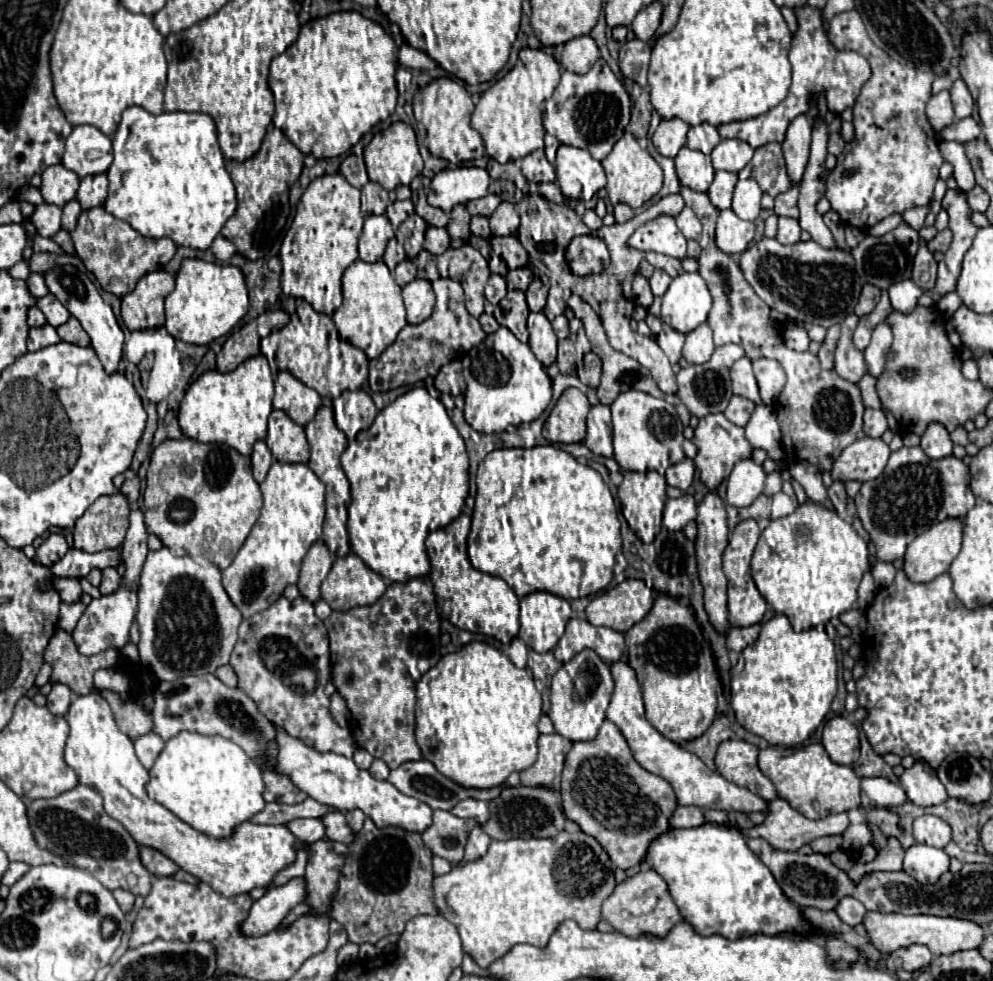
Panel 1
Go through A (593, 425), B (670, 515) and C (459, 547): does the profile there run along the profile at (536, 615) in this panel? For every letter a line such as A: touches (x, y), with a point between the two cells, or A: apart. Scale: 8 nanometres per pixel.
A: apart
B: apart
C: touches (518, 617)

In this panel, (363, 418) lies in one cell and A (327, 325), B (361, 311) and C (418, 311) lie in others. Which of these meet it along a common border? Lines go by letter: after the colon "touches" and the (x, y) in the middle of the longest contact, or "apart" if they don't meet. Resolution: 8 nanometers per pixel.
A: touches (344, 391)
B: apart
C: apart

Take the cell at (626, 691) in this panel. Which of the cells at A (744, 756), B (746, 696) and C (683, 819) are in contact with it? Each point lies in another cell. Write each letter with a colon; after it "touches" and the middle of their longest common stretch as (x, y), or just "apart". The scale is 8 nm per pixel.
A: touches (740, 786)
B: apart
C: touches (690, 804)

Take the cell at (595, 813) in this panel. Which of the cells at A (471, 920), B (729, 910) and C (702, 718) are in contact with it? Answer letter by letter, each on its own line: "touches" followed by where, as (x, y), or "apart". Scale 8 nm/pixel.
A: touches (600, 845)
B: touches (650, 843)
C: apart

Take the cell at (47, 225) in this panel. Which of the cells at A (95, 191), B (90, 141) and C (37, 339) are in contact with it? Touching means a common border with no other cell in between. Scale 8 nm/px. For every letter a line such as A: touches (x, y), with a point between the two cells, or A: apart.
A: apart
B: apart
C: apart

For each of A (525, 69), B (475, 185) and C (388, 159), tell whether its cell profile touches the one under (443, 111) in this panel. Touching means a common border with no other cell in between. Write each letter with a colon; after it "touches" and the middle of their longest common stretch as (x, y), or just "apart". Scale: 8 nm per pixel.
A: touches (477, 130)
B: touches (461, 164)
C: touches (415, 137)

